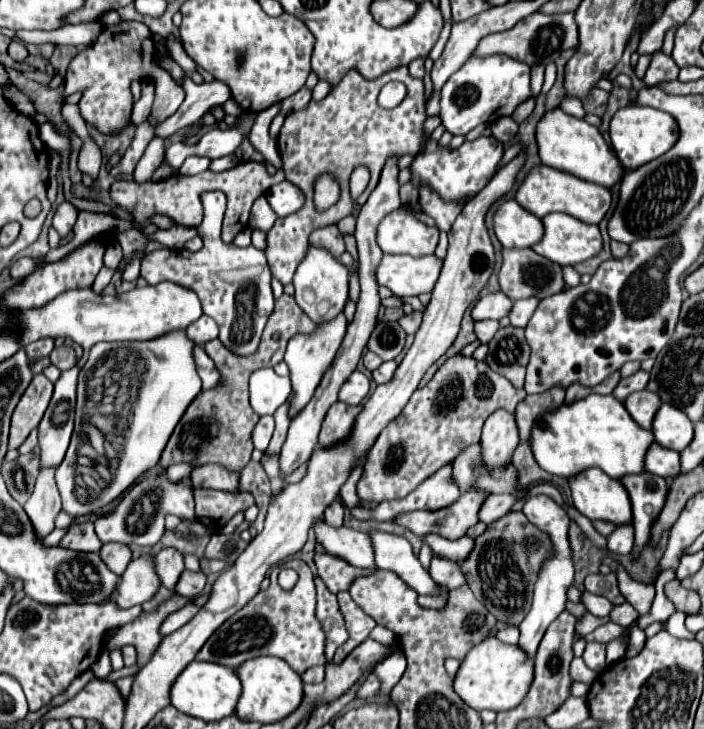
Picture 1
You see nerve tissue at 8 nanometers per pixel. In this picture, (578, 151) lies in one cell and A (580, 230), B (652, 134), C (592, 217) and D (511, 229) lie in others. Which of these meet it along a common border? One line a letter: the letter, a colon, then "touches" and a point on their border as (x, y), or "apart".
A: apart
B: touches (618, 159)
C: touches (576, 176)
D: apart

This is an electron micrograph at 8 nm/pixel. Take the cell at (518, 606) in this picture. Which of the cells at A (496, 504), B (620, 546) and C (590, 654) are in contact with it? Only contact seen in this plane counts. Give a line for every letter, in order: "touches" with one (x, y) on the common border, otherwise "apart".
A: touches (498, 519)
B: apart
C: apart

